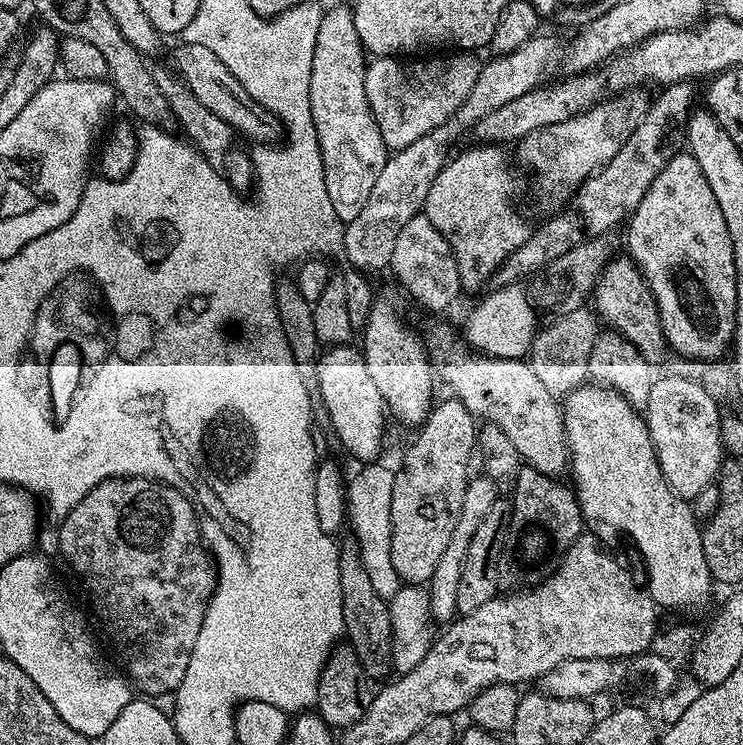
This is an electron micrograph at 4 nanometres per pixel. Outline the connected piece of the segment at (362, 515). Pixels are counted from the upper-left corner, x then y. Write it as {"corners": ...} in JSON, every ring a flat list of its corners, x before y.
{"corners":[[368,462,357,470,346,484,346,499,348,501,347,523,352,524,351,535,358,542,362,562,365,564,367,576,370,577,374,589,384,599,391,600,402,587,398,570,394,570,394,562,390,558,390,498,394,498,395,471,381,462]]}

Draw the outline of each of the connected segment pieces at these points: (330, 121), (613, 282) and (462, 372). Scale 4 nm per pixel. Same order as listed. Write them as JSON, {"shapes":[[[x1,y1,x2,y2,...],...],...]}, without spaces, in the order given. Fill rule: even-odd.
{"shapes":[[[332,8,329,12,327,9,320,18,318,38,314,42,314,62,310,66,310,114,314,118,314,130,318,134,318,146,322,150,326,194,330,194,334,214,338,214,341,222,358,218,362,206,366,206,370,199,370,190,374,187,378,174,382,174,382,166,386,166,390,155,370,110,370,102,366,98,365,67,366,53,358,38,358,30,354,30,352,8]],[[627,255,612,258,601,271,594,289,594,311,601,321,604,320,609,329,615,330,626,337,643,356,657,358,663,352,669,351,668,343,664,341,664,331,658,318,658,308,654,302,654,294,650,286,636,269,636,263]],[[440,328,426,336,428,355,438,369,439,379,441,376,448,383,452,391,449,393,460,400,473,416,505,431,525,465,559,477,560,471,563,468,565,471,570,464,561,401,546,390,527,359,486,356,460,340,456,340,455,334,448,328]]]}

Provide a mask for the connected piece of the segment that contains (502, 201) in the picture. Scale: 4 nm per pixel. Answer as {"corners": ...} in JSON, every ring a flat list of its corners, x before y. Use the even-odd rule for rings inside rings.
{"corners":[[480,142,477,148,468,148,451,157,444,165,443,170,430,182,430,194,426,194,426,202,422,209,422,215,430,218,430,223,442,238,450,246,454,258,458,262,458,278,461,289,465,293,476,292,485,283,491,281,495,272,500,269,502,262,530,238,533,225,527,224,522,217,516,213,516,180,507,172,508,156,503,152,503,147,492,142]]}

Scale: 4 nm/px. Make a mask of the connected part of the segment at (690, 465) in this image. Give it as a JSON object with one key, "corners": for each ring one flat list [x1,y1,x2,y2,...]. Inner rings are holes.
{"corners":[[673,374,661,375,650,386,650,398,642,409,666,482,689,502,717,479,726,459,720,438,722,411,716,404,719,404,717,397,710,395,697,380]]}

